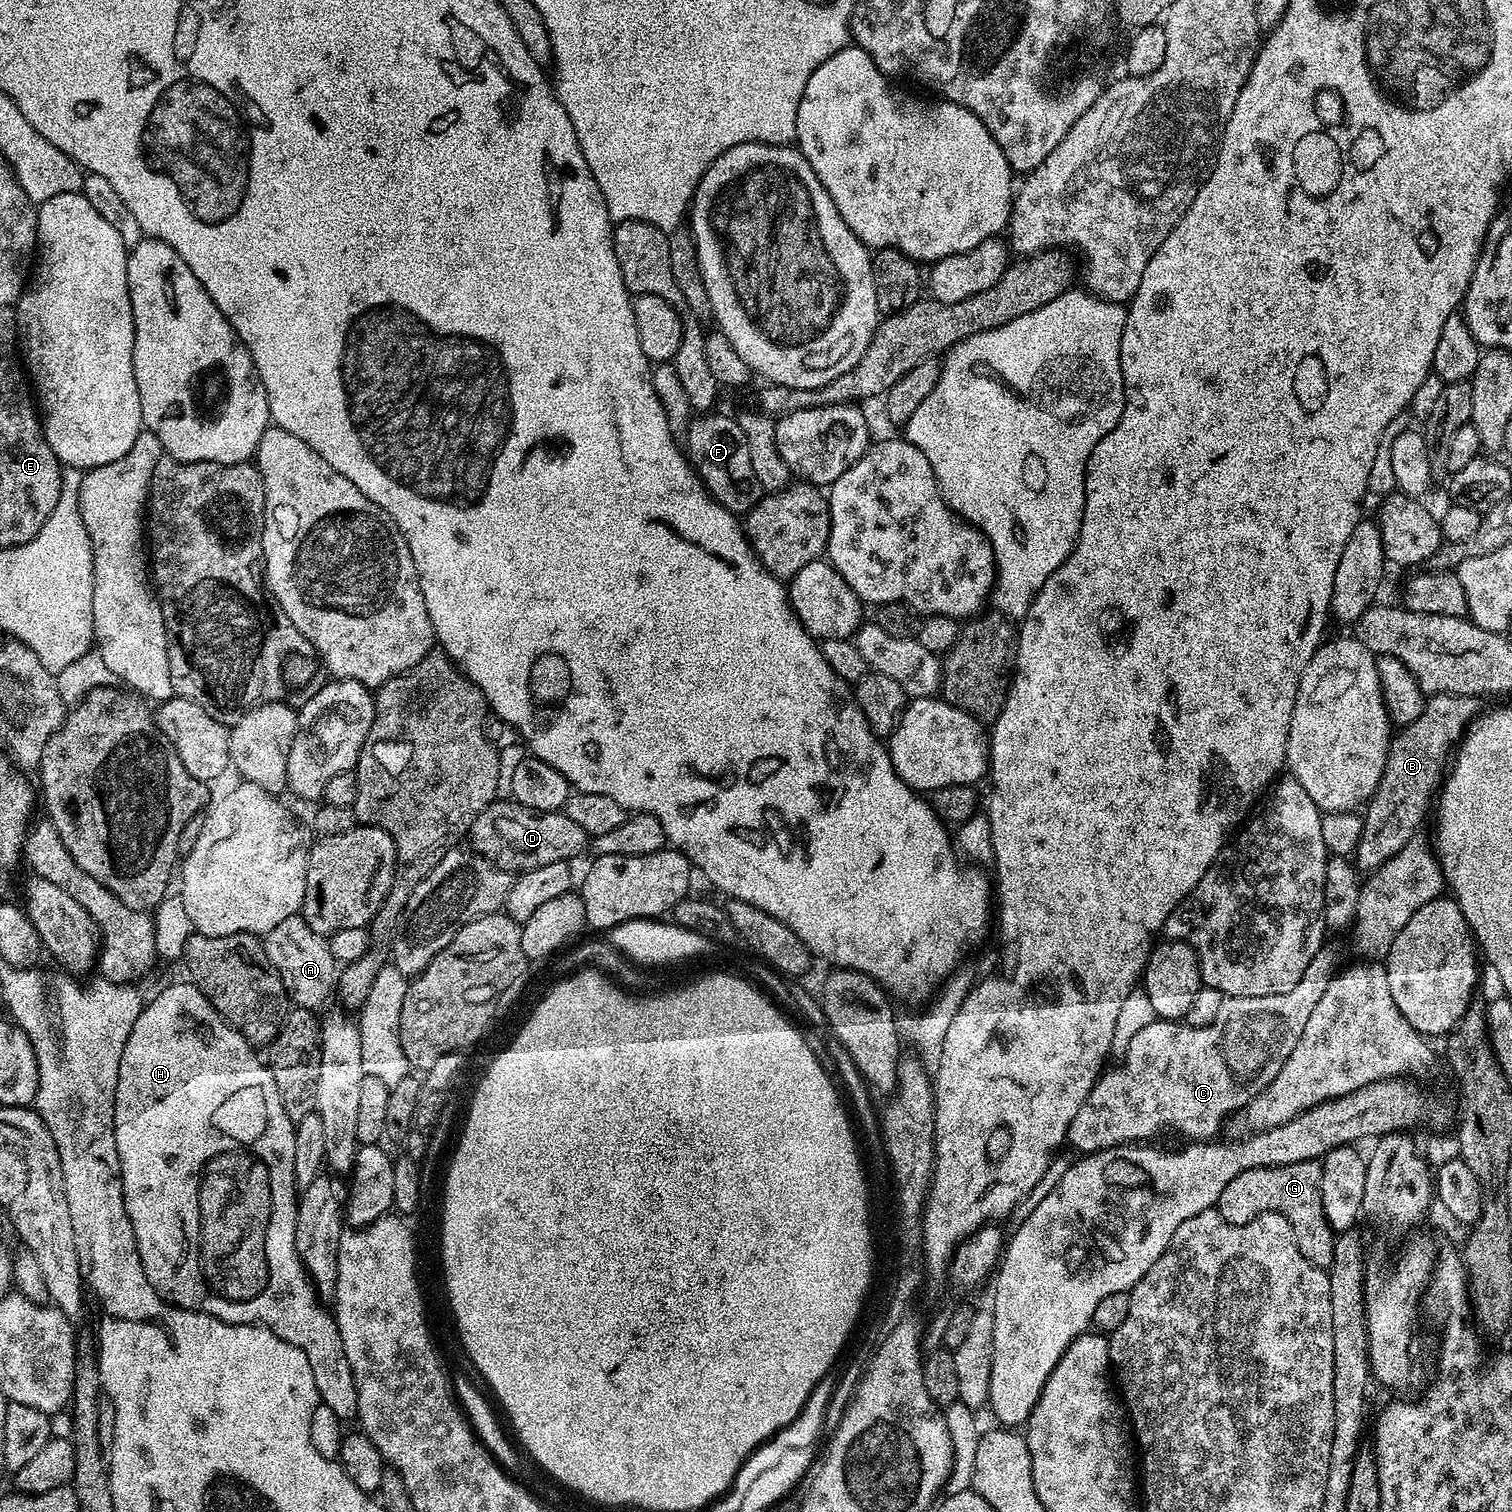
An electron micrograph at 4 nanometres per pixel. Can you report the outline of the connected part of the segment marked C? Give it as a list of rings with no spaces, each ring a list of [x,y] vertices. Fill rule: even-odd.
[[[1328,946],[1322,947],[1318,950],[1318,954],[1314,954],[1314,958],[1310,958],[1310,966],[1306,966],[1306,974],[1302,974],[1302,978],[1298,978],[1298,986],[1294,986],[1294,990],[1286,990],[1286,994],[1266,994],[1262,998],[1227,997],[1218,1010],[1218,1018],[1214,1018],[1214,1022],[1210,1022],[1210,1026],[1195,1028],[1178,1020],[1154,1019],[1148,1026],[1134,1035],[1134,1038],[1131,1038],[1128,1049],[1125,1050],[1119,1061],[1121,1062],[1120,1069],[1109,1067],[1096,1081],[1096,1085],[1090,1090],[1086,1102],[1082,1102],[1078,1114],[1074,1114],[1074,1122],[1070,1122],[1067,1143],[1073,1144],[1078,1150],[1077,1153],[1087,1154],[1100,1152],[1104,1148],[1118,1148],[1125,1142],[1148,1142],[1151,1141],[1148,1140],[1151,1136],[1156,1136],[1159,1132],[1177,1132],[1180,1136],[1188,1136],[1184,1138],[1192,1142],[1208,1142],[1219,1137],[1216,1135],[1219,1134],[1224,1119],[1234,1115],[1236,1111],[1239,1113],[1241,1110],[1247,1109],[1248,1103],[1262,1090],[1266,1090],[1270,1086],[1270,1082],[1274,1082],[1278,1070],[1282,1070],[1282,1066],[1286,1066],[1286,1058],[1290,1058],[1290,1054],[1294,1054],[1294,1046],[1298,1046],[1298,1038],[1302,1038],[1302,1030],[1306,1030],[1306,1022],[1310,1019],[1310,1014],[1314,1014],[1314,1006],[1318,1006],[1322,994],[1326,994],[1326,986],[1330,986],[1332,977],[1338,971],[1336,956],[1330,948]]]

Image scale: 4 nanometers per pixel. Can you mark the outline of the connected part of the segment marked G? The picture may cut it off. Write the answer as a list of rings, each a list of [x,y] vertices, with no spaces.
[[[1320,1160],[1294,1162],[1290,1166],[1277,1168],[1246,1170],[1236,1175],[1234,1182],[1230,1182],[1226,1190],[1222,1190],[1222,1198],[1218,1198],[1215,1209],[1231,1224],[1245,1224],[1264,1212],[1282,1214],[1294,1230],[1298,1250],[1302,1250],[1302,1254],[1314,1266],[1327,1269],[1331,1262],[1334,1233],[1322,1210],[1321,1182]]]

